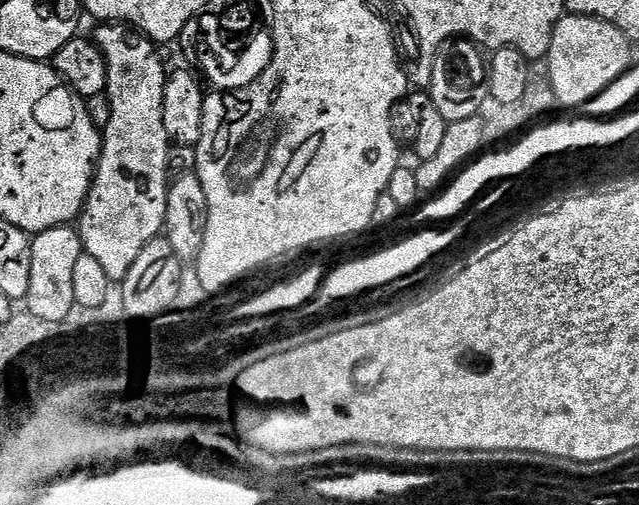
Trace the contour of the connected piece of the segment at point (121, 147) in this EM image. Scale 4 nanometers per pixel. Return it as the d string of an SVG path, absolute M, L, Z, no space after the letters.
M117 21L107 22L104 27L98 27L92 34L93 42L98 44L98 48L102 50L102 56L106 58L106 89L105 94L110 98L110 105L108 114L110 120L107 121L106 127L104 123L104 134L102 135L102 154L98 156L98 162L94 168L94 181L90 184L90 192L86 198L86 203L82 207L82 213L76 220L76 230L82 236L82 246L85 254L96 257L104 268L104 273L108 273L108 277L112 281L121 281L126 278L128 269L132 269L132 265L136 265L136 257L140 257L144 253L144 249L152 242L153 239L159 238L163 234L166 226L166 202L168 201L168 193L170 192L168 186L168 178L166 174L170 171L170 150L172 144L168 133L164 129L164 93L166 92L166 80L168 78L168 70L162 64L162 55L159 44L155 43L141 31Z

